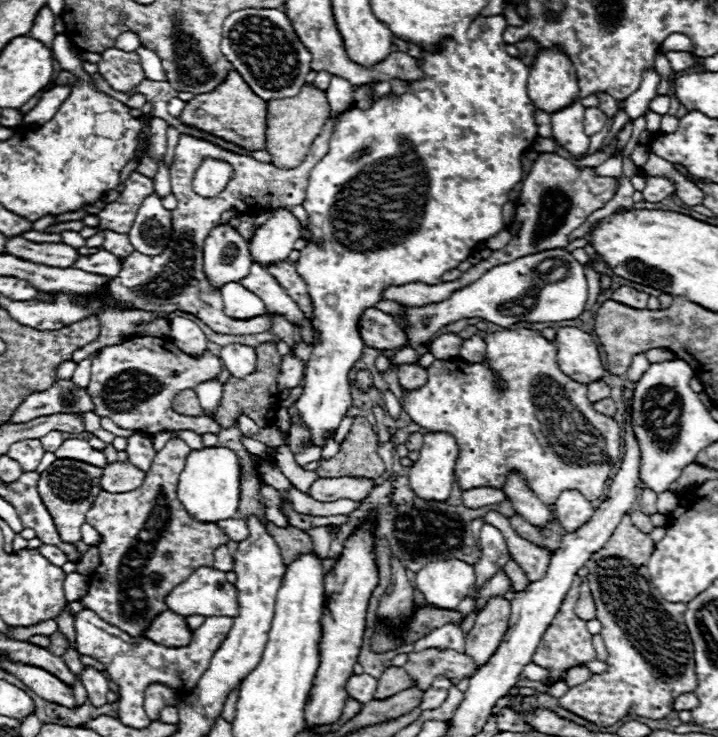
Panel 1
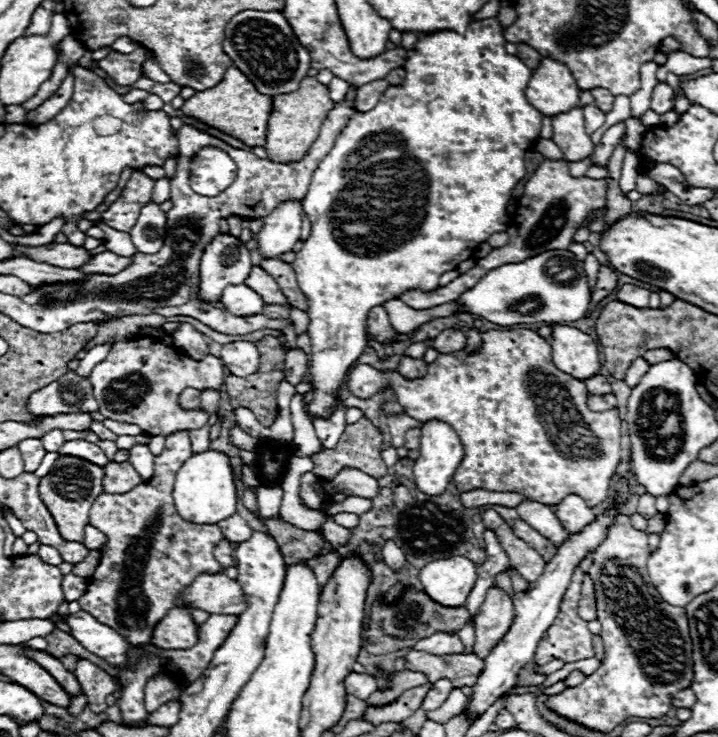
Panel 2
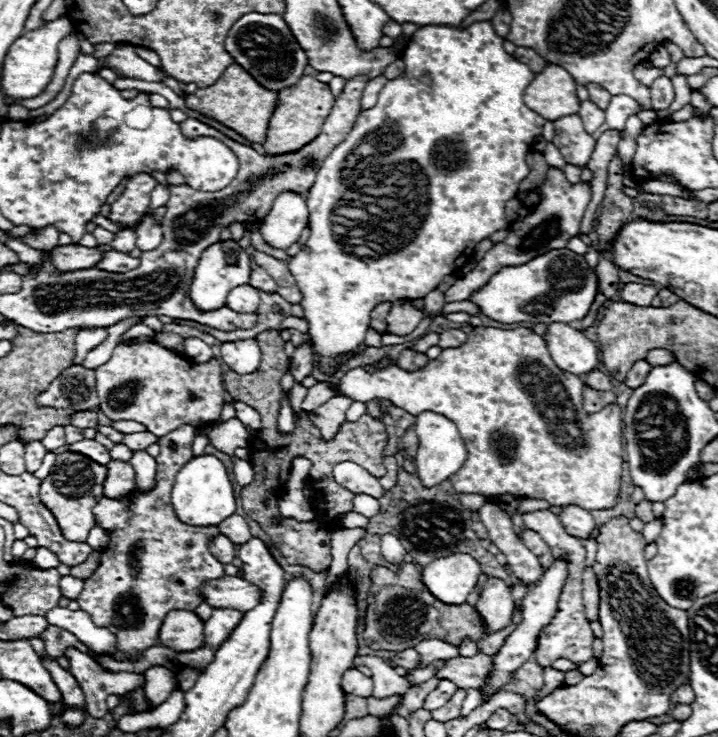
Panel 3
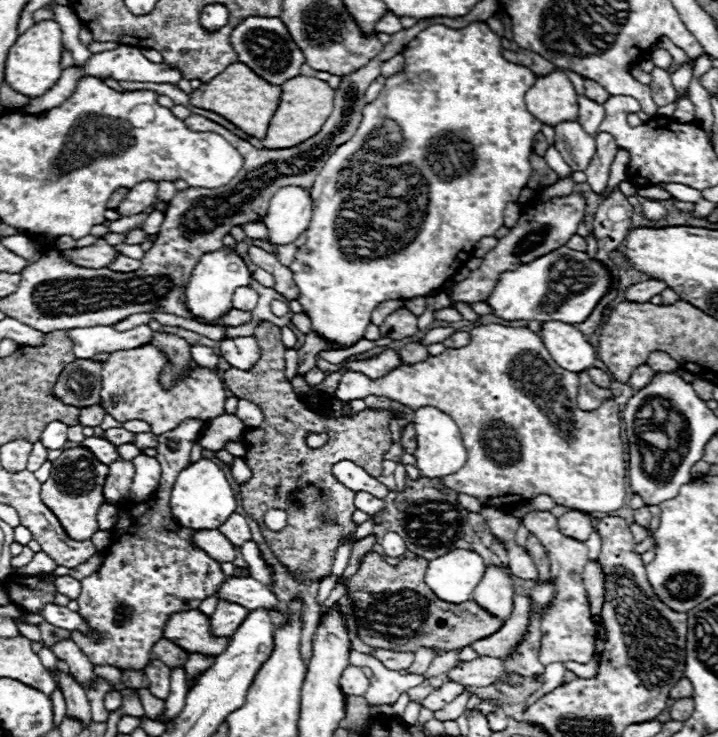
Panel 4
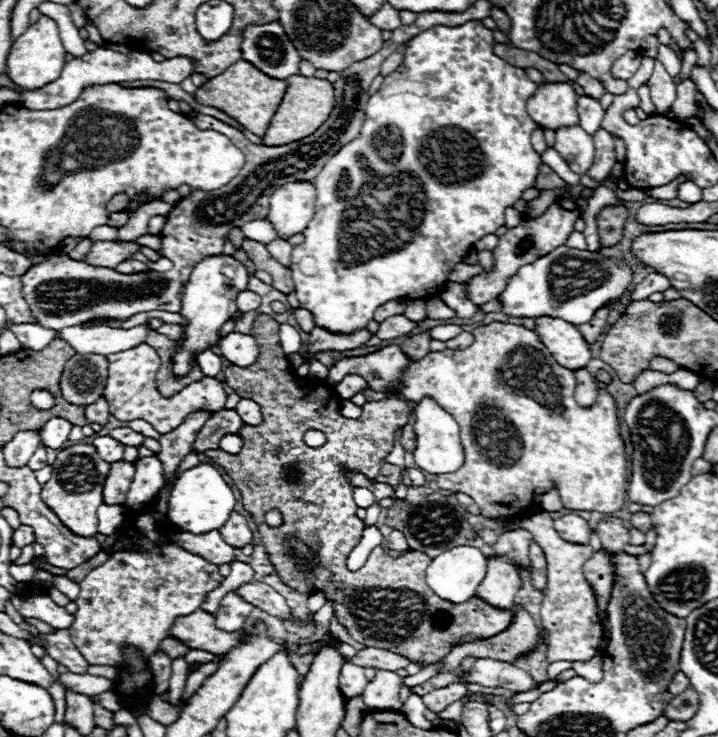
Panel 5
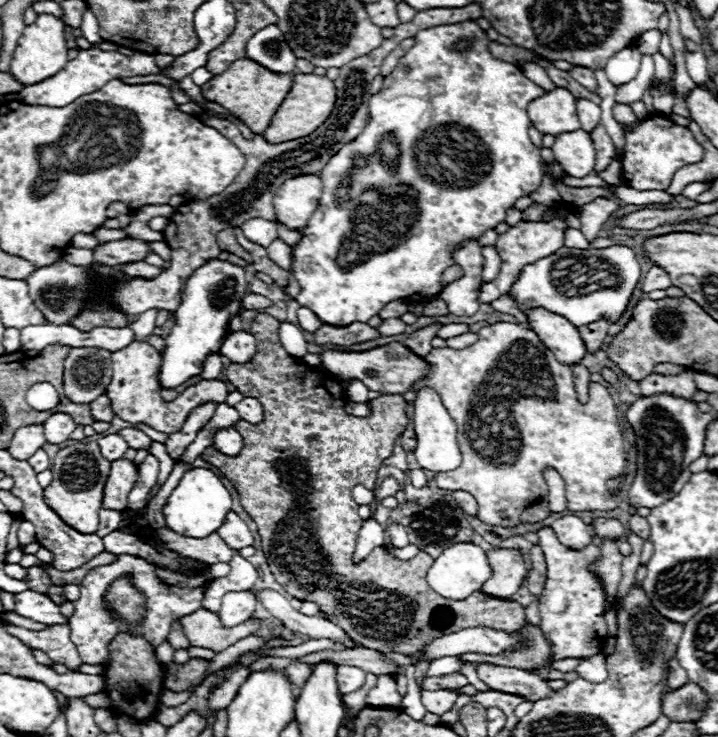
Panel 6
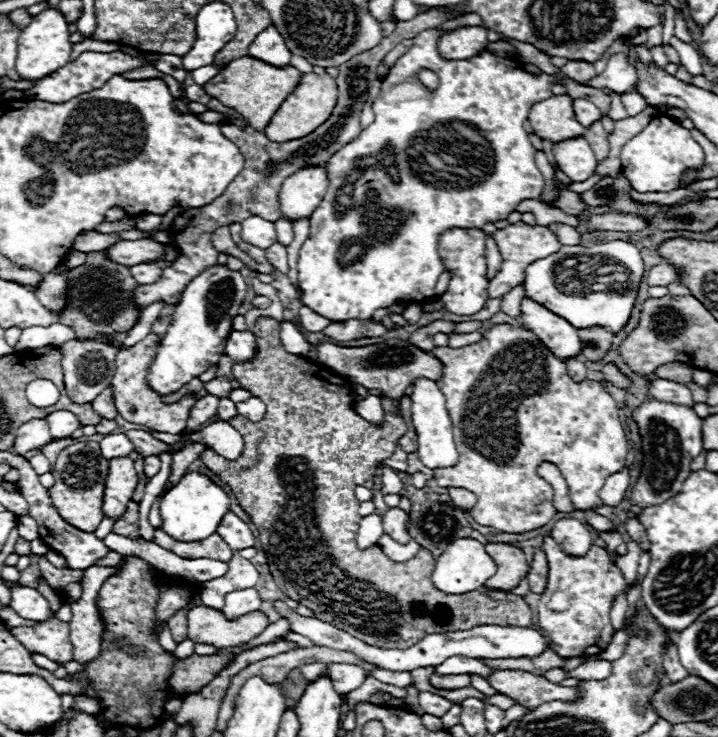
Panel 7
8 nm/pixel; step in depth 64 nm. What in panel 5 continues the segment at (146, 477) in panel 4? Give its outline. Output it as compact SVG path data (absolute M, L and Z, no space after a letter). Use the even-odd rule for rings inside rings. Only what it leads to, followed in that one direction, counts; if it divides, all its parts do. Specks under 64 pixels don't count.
M156 456L138 458L134 460L134 466L136 466L136 476L128 492L126 506L130 510L140 510L156 496L156 492L164 484L164 478L162 478L162 464Z

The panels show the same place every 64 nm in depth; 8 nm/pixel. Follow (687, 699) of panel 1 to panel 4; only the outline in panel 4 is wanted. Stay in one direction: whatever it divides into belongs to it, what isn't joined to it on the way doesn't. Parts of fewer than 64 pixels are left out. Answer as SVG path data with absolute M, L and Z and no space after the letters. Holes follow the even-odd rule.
M682 678L670 692L670 698L672 700L680 700L680 698L688 698L692 696L692 684L688 682L688 678Z

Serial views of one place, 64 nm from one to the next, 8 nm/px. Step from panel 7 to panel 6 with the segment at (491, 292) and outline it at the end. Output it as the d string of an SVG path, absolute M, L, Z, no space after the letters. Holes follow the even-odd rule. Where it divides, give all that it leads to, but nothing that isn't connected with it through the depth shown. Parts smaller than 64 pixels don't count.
M556 218L556 220L548 220L548 222L518 222L516 226L508 228L508 232L500 234L498 236L498 242L496 242L496 250L498 250L498 256L502 260L502 266L500 266L500 274L492 280L492 282L484 282L482 288L480 288L480 302L488 304L500 296L504 296L510 286L514 284L514 280L518 278L520 270L526 266L526 264L532 264L544 256L550 256L552 252L556 252L558 248L564 246L564 232L566 232L568 224L564 218Z

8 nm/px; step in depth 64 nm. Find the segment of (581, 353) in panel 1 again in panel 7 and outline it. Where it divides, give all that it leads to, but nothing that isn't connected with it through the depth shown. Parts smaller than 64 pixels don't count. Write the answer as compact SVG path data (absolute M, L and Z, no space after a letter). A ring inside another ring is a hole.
M524 298L522 300L522 316L520 322L524 328L534 332L560 360L576 358L582 352L582 344L578 338L578 330L572 328L564 318L548 312L548 308Z

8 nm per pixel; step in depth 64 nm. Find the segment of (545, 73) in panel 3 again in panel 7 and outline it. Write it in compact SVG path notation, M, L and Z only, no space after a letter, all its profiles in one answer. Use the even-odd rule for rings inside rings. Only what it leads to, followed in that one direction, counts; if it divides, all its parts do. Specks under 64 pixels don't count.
M558 94L550 96L548 100L536 102L530 108L528 120L540 138L548 138L554 144L584 134L584 126L576 120L572 98L568 94Z

